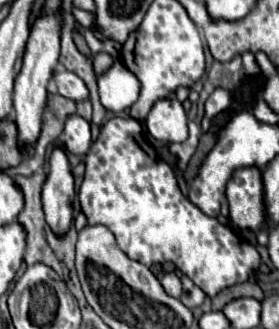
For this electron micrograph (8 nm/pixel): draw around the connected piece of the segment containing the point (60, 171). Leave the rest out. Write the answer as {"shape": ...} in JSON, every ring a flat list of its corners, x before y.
{"shape":[[56,146,50,154,48,178,42,188,42,206,48,226,56,234,64,234,72,222,72,200,76,196,74,176,64,148]]}

